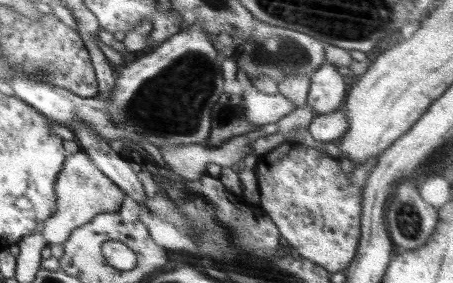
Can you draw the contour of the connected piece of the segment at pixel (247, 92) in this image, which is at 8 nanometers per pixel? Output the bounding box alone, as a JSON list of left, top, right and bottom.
[236,69,298,126]

